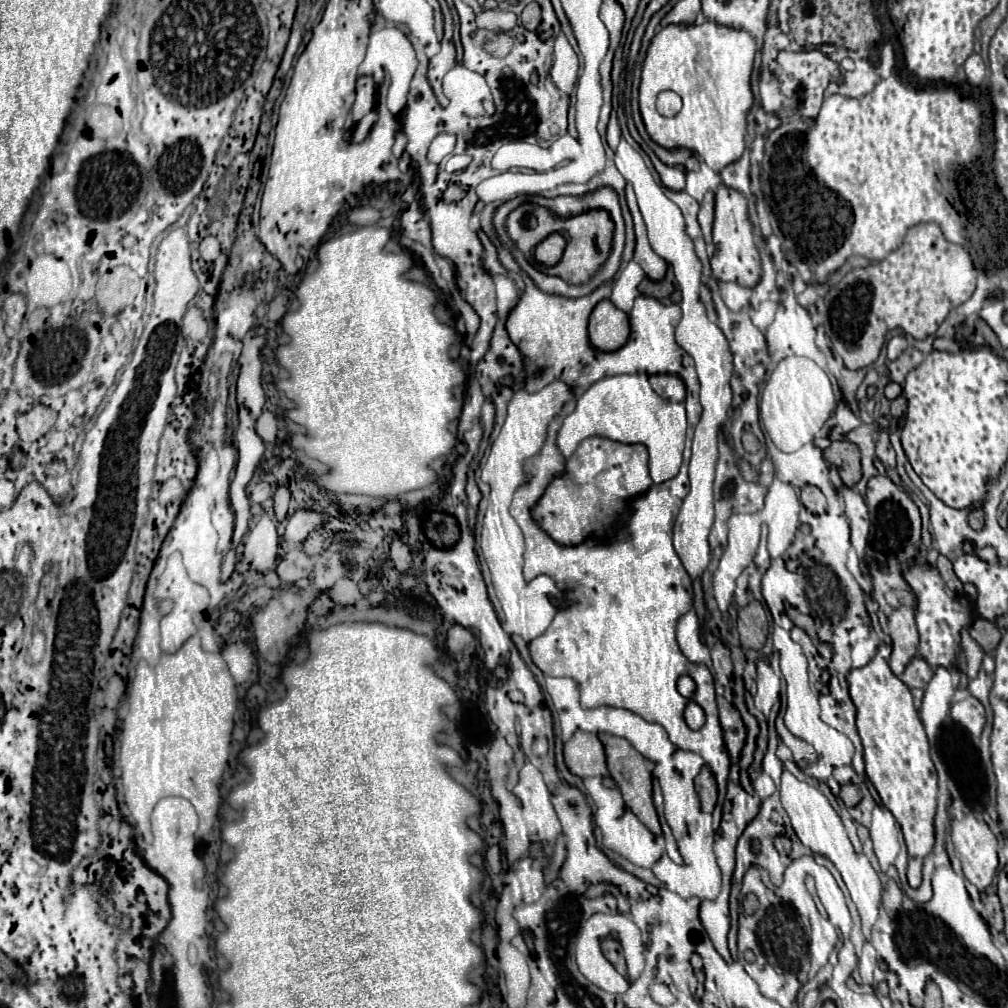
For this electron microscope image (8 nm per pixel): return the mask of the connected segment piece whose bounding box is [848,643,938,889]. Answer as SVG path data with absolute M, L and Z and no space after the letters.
M882 643L874 659L848 675L850 697L856 705L856 725L864 745L866 777L876 787L884 807L892 811L902 827L908 847L908 883L918 889L922 883L922 861L934 847L936 815L936 769L930 759L930 745L924 725L912 705L910 689L890 671L890 645Z

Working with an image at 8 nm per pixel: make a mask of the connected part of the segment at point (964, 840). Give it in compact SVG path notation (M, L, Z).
M966 815L960 821L952 821L950 835L966 879L984 893L998 867L998 841L994 833L984 821L976 821L974 815Z

